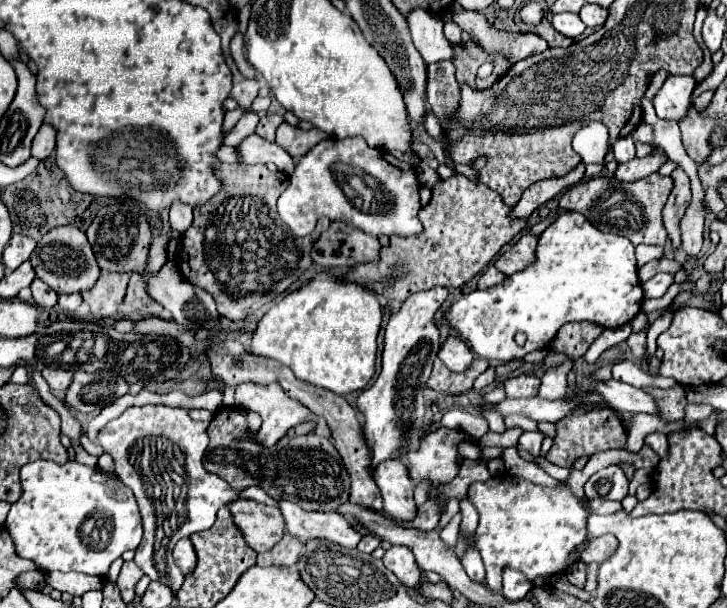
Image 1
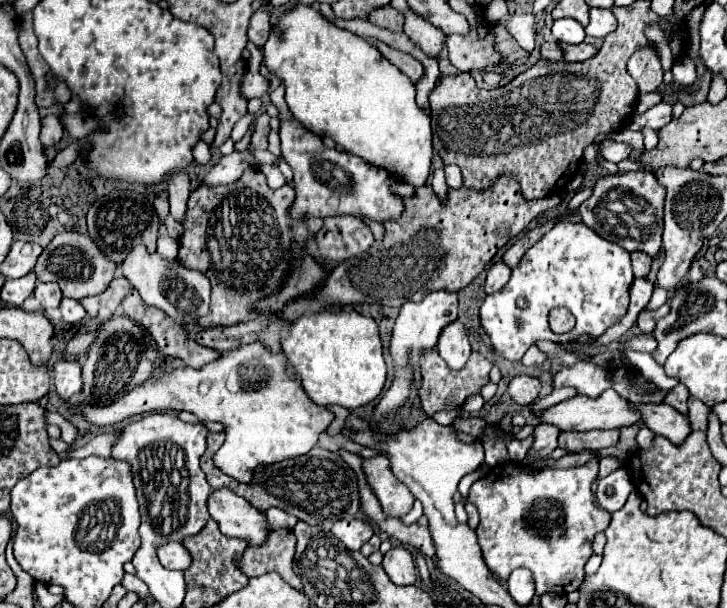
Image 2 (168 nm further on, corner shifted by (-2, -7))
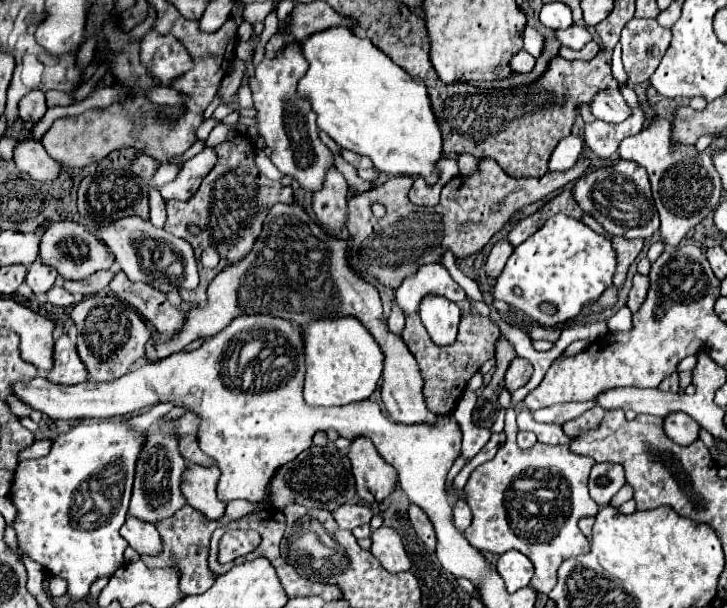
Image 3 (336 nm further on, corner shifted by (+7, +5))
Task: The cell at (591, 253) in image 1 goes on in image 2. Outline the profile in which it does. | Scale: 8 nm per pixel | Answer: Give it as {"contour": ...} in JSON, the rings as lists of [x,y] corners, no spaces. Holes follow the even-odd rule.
{"contour":[[[563,220],[525,252],[507,286],[485,298],[479,308],[479,320],[491,340],[495,356],[519,362],[527,348],[539,340],[565,344],[579,334],[589,334],[593,338],[601,336],[627,314],[633,280],[631,256],[625,248],[597,236],[583,222]],[[517,298],[525,298],[527,308],[519,308]],[[559,306],[567,308],[577,320],[567,334],[555,334],[547,322],[549,310]],[[517,320],[521,320],[521,328],[517,326]]]}

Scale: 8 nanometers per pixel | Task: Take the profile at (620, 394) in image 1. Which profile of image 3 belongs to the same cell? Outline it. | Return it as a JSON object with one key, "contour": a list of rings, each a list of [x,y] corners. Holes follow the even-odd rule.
{"contour":[[[682,412],[670,414],[666,418],[664,428],[666,428],[668,438],[680,446],[690,446],[694,440],[698,440],[698,434],[700,434],[700,424]]]}

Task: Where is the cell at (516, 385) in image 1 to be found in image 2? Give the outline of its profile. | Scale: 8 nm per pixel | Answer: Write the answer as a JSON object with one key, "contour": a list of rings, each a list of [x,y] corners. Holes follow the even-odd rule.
{"contour":[[[515,376],[509,382],[509,396],[521,404],[521,406],[529,406],[539,398],[539,390],[541,390],[541,382],[535,376]]]}

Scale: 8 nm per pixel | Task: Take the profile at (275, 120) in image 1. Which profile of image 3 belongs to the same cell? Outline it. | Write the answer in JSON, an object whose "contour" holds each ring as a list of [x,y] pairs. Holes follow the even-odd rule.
{"contour":[[[244,79],[237,90],[239,106],[242,108],[253,108],[252,93],[247,79]]]}

